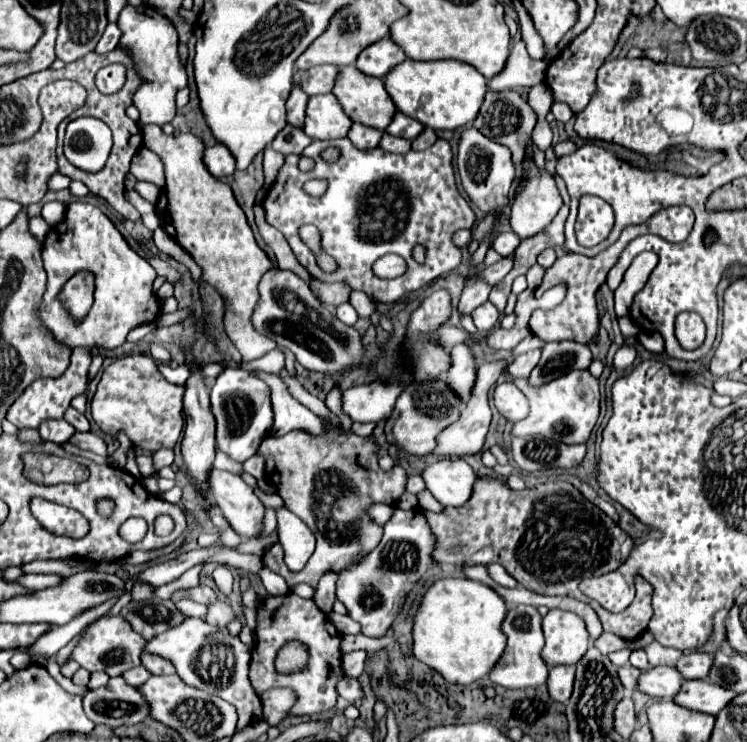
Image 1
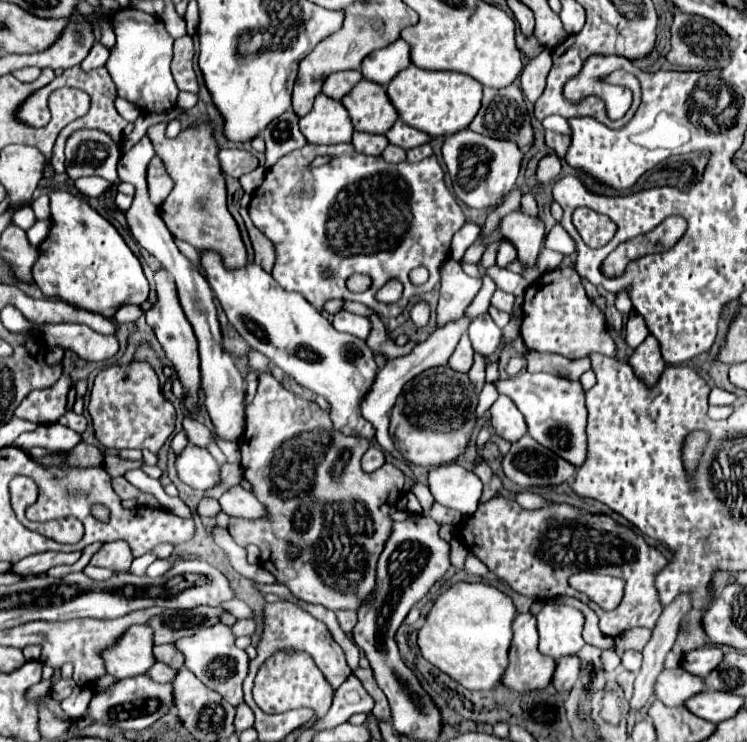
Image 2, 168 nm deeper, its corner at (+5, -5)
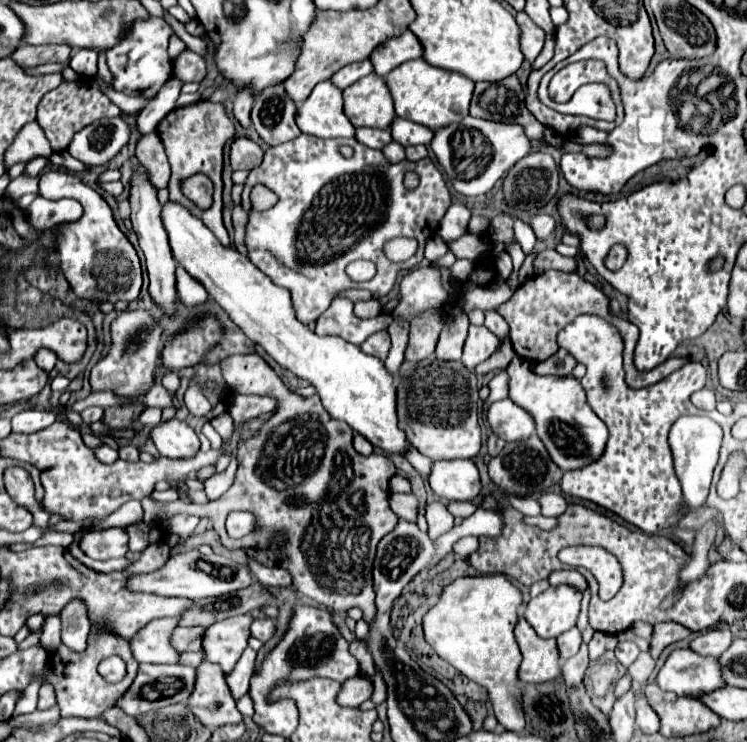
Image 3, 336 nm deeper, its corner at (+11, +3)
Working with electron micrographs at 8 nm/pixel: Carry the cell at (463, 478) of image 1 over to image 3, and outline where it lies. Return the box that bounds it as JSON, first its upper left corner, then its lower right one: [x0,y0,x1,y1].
[429,460,481,500]

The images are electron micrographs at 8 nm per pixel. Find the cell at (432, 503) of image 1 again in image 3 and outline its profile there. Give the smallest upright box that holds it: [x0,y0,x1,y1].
[447,502,475,518]

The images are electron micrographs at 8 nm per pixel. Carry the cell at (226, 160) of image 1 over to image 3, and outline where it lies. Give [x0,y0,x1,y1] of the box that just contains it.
[231,136,263,170]

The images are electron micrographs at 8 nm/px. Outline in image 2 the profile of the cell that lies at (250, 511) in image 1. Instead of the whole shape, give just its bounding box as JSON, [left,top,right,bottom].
[175,444,221,490]

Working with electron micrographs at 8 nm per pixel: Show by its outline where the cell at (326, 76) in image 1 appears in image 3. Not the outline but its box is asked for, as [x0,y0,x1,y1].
[331,60,373,88]

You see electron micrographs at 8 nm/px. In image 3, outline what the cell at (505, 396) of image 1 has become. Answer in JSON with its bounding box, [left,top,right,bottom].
[487,398,535,442]

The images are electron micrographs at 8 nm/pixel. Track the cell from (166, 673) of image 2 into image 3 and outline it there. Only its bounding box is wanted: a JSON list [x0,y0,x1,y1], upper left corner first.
[179,652,205,666]

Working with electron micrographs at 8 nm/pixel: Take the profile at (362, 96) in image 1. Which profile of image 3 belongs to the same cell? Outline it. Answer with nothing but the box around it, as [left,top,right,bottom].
[343,72,397,128]

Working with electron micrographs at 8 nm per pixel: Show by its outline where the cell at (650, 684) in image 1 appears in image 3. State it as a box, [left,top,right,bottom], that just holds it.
[657,648,725,698]

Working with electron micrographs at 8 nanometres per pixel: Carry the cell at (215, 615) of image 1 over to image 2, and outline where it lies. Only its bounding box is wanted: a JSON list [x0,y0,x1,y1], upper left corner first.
[231,618,255,636]

